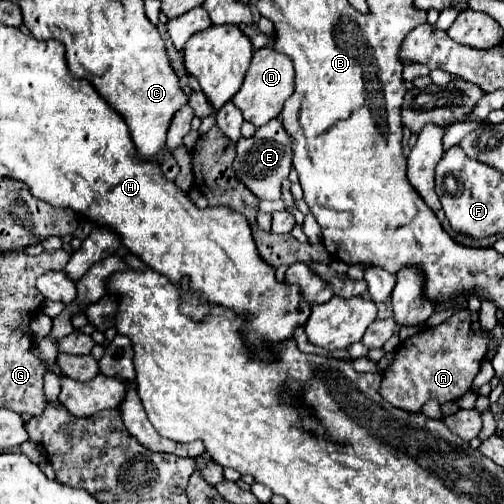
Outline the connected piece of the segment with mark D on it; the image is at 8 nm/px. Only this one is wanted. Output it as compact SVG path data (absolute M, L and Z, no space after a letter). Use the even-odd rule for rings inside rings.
M264 47L254 51L242 89L232 97L232 103L242 111L246 121L250 121L256 127L262 127L270 119L276 119L280 115L284 101L292 95L292 89L294 89L294 67L290 57L276 53L270 47Z

